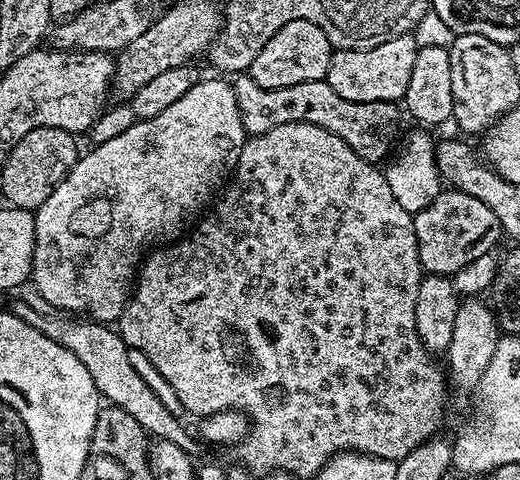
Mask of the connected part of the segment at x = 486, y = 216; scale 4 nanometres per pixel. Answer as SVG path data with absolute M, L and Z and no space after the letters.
M453 189L439 191L428 209L416 212L414 228L423 272L447 277L453 276L464 265L472 265L476 257L491 254L498 238L501 240L504 235L500 221L496 221L496 213L492 213L480 197Z

